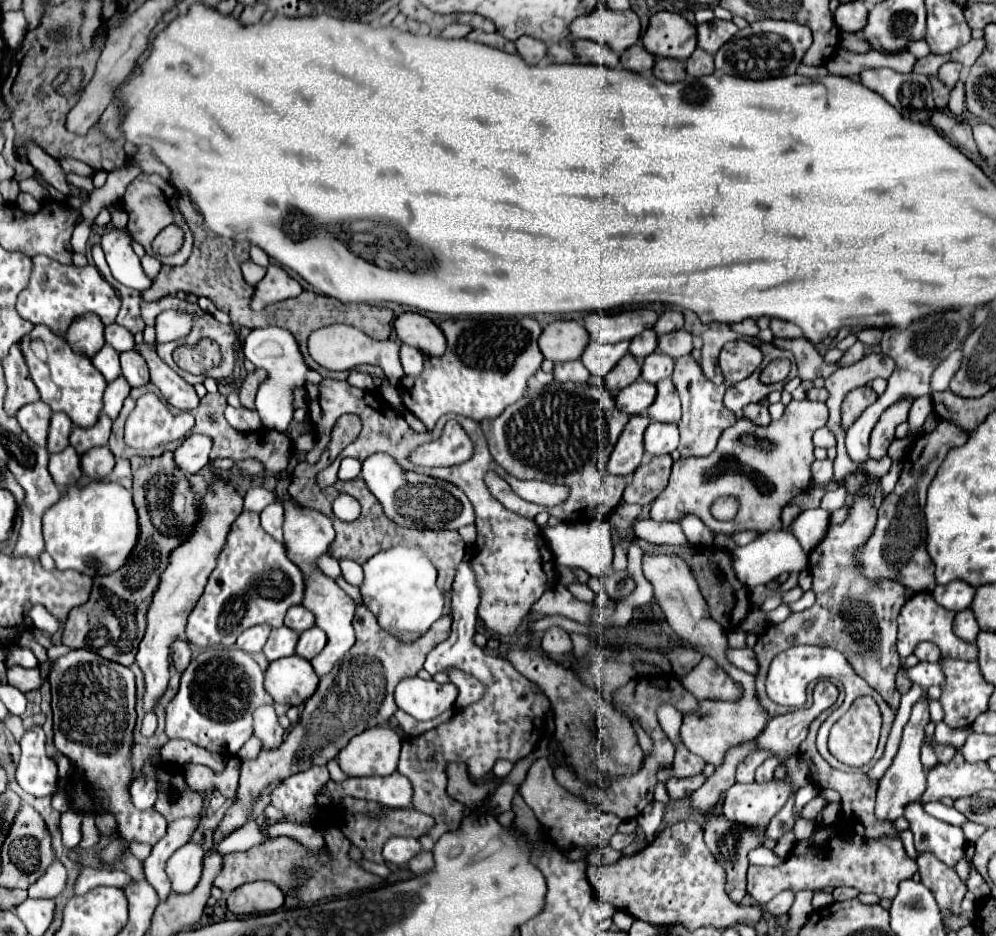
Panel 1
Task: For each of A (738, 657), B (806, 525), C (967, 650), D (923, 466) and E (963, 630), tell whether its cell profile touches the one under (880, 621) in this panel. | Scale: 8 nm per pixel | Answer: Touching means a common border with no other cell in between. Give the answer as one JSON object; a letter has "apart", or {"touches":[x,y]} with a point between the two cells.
{"A":{"touches":[756,660]},"B":{"touches":[821,540]},"C":{"touches":[897,630]},"D":{"touches":[858,565]},"E":"apart"}

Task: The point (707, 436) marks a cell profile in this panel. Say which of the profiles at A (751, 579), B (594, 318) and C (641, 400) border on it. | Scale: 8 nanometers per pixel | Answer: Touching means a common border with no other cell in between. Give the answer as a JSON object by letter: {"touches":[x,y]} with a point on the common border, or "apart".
{"A":"apart","B":"apart","C":"apart"}

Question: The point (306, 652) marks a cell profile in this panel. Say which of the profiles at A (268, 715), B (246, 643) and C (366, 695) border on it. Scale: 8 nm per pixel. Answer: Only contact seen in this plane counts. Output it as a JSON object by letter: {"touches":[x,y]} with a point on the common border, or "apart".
{"A":"apart","B":"apart","C":"apart"}

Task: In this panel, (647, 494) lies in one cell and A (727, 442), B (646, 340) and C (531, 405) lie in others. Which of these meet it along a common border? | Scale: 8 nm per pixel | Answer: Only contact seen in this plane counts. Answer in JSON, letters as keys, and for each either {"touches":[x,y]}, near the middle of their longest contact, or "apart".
{"A":{"touches":[666,485]},"B":"apart","C":{"touches":[624,489]}}

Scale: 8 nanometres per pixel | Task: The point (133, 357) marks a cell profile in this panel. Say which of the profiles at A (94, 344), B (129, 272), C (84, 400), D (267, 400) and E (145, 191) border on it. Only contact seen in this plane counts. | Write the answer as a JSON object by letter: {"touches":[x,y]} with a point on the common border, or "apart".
{"A":"apart","B":"apart","C":"apart","D":"apart","E":"apart"}

